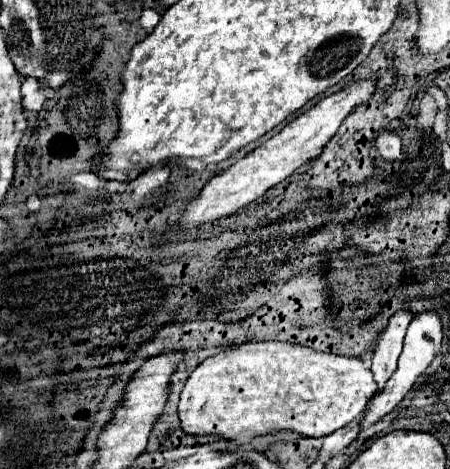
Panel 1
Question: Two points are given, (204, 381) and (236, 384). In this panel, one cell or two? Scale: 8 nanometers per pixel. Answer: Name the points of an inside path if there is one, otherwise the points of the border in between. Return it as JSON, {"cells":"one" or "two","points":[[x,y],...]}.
{"cells":"one","points":[[227,379]]}

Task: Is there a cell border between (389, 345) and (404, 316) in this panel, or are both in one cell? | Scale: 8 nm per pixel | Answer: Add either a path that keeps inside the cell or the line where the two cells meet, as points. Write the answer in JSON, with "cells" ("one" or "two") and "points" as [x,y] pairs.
{"cells":"one","points":[[392,324]]}

